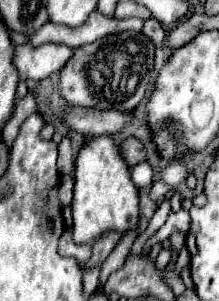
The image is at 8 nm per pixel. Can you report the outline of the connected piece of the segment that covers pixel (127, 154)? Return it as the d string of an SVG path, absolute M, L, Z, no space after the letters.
M129 137L129 139L125 139L125 141L121 143L121 153L123 153L123 157L125 157L125 161L127 161L127 165L129 165L131 169L133 169L137 163L147 161L147 151L145 151L143 143L141 143L139 139L135 139L135 137Z

